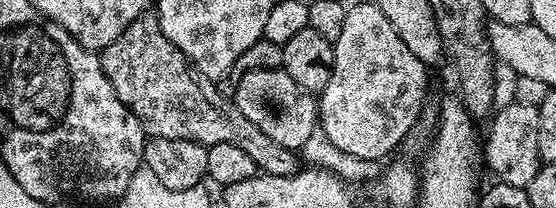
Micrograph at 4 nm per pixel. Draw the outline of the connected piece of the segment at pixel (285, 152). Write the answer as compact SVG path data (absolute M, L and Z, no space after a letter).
M156 16L136 17L113 43L100 51L99 56L111 87L115 87L115 95L119 95L121 102L139 119L139 123L149 137L187 139L206 147L215 143L235 143L235 147L247 151L247 155L255 159L261 173L289 177L298 172L298 154L294 150L275 143L275 139L269 139L267 135L263 135L263 131L259 131L259 127L255 127L255 123L251 123L251 119L247 119L243 111L239 111L230 98L228 101L217 90L218 82L207 79L207 75L203 75L195 66L190 65L179 51L179 47L175 47L171 39L163 35Z

